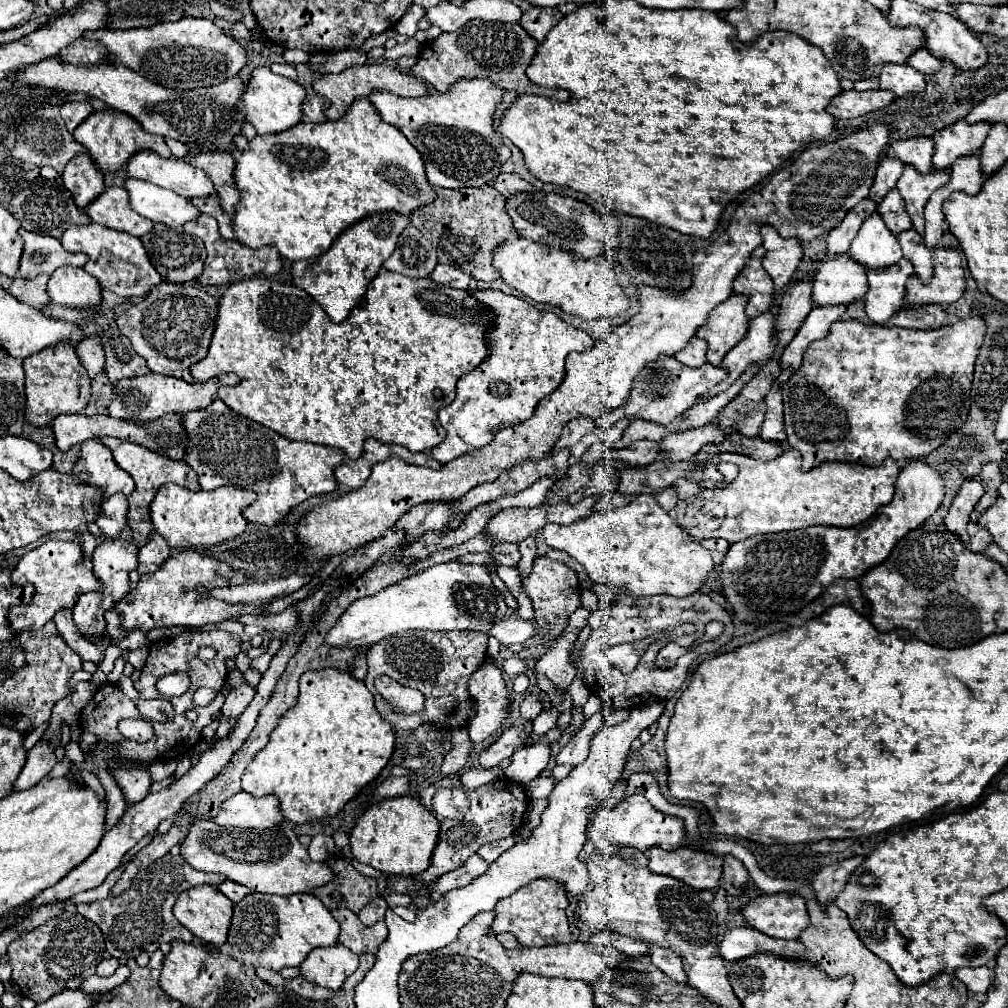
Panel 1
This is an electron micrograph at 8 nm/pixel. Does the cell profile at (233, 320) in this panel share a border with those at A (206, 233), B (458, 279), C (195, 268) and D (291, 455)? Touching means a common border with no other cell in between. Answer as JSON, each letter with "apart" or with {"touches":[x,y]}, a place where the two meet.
{"A":{"touches":[242,278]},"B":{"touches":[447,285]},"C":"apart","D":{"touches":[276,431]}}

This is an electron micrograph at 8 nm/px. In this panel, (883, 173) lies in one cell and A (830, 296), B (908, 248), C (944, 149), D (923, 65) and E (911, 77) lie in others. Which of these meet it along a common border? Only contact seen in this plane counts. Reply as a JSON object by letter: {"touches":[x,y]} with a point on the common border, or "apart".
{"A":"apart","B":"apart","C":"apart","D":"apart","E":"apart"}

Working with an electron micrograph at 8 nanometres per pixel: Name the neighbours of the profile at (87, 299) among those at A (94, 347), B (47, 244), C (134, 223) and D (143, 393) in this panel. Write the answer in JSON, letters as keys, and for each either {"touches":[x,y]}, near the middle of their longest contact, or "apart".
{"A":"apart","B":{"touches":[66,265]},"C":"apart","D":"apart"}

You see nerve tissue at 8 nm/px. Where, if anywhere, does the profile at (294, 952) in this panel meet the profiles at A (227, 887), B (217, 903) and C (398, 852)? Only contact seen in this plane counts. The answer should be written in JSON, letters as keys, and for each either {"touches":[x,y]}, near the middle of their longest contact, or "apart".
{"A":{"touches":[243,897]},"B":{"touches":[230,922]},"C":"apart"}

